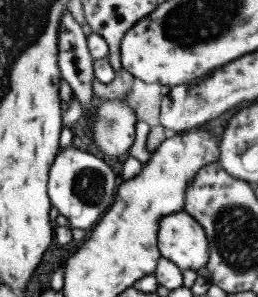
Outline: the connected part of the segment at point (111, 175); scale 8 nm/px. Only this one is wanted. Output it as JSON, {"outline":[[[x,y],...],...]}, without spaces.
{"outline":[[[77,147],[61,148],[48,172],[48,197],[52,206],[69,219],[72,228],[87,230],[95,226],[114,201],[119,174],[103,158]]]}

